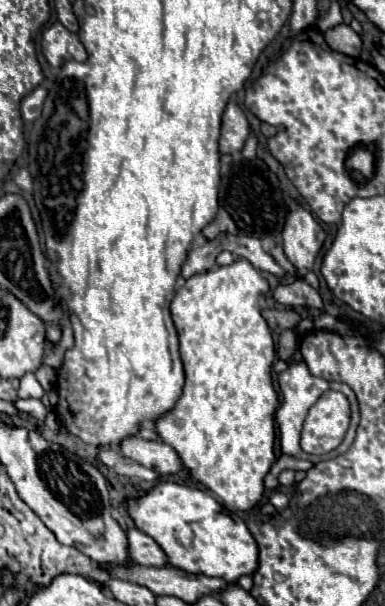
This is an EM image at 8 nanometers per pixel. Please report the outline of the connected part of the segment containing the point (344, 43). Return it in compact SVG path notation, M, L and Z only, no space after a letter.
M338 24L334 28L328 28L324 32L324 40L332 50L336 50L340 54L346 54L346 56L352 56L352 58L360 56L362 40L348 24Z

